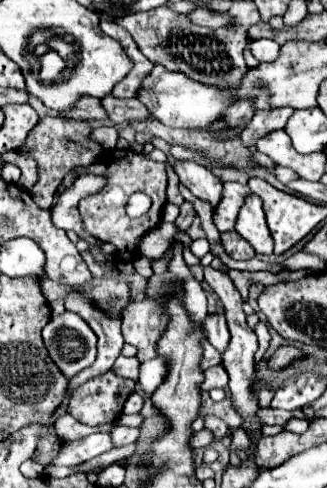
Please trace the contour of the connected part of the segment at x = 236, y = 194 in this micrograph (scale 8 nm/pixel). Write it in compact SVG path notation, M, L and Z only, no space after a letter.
M224 182L222 198L220 198L218 206L214 208L214 224L220 232L234 228L238 210L240 210L248 192L250 192L248 186L242 186L238 182Z

